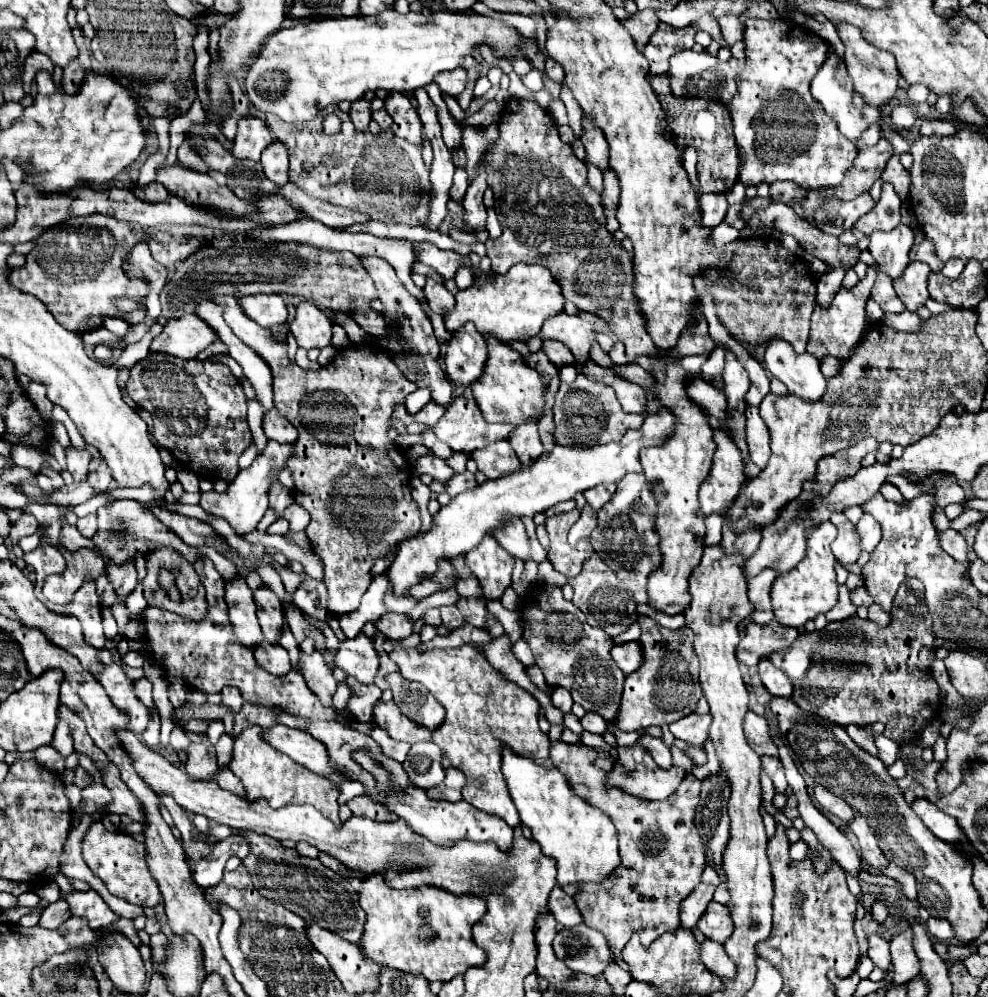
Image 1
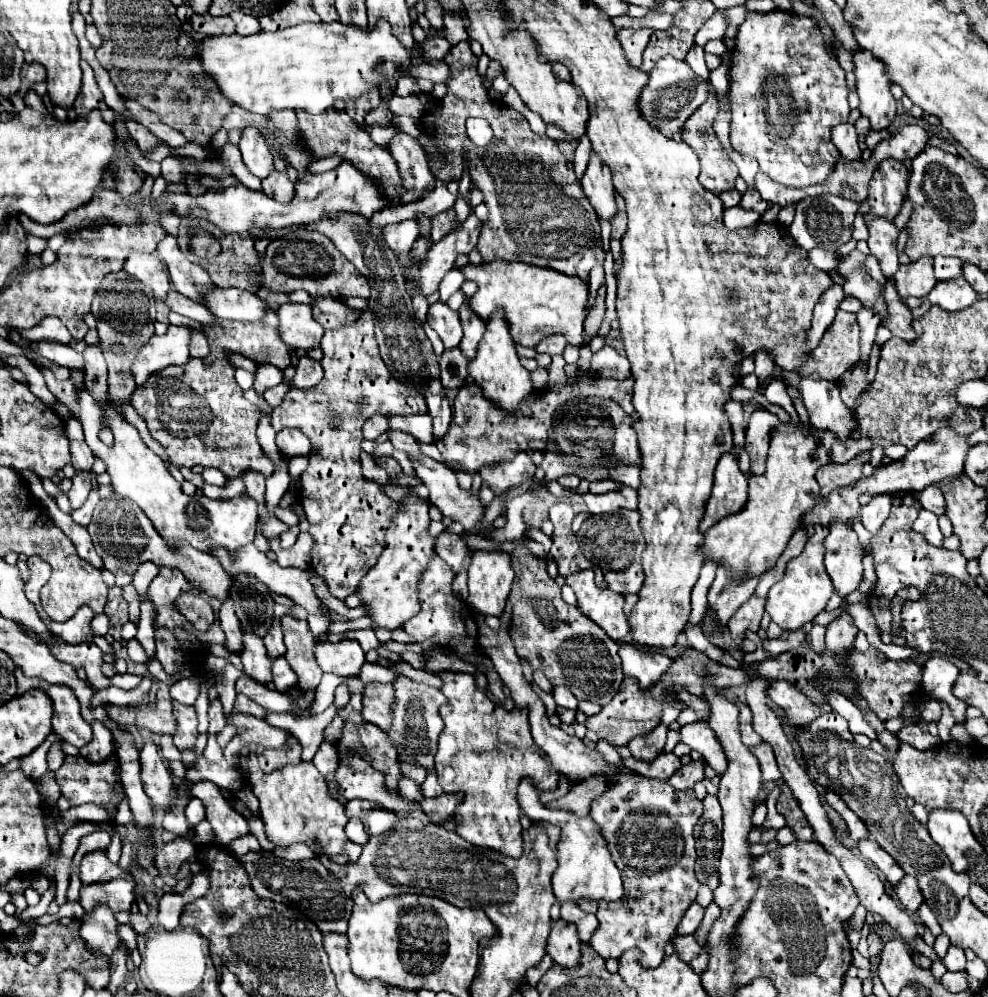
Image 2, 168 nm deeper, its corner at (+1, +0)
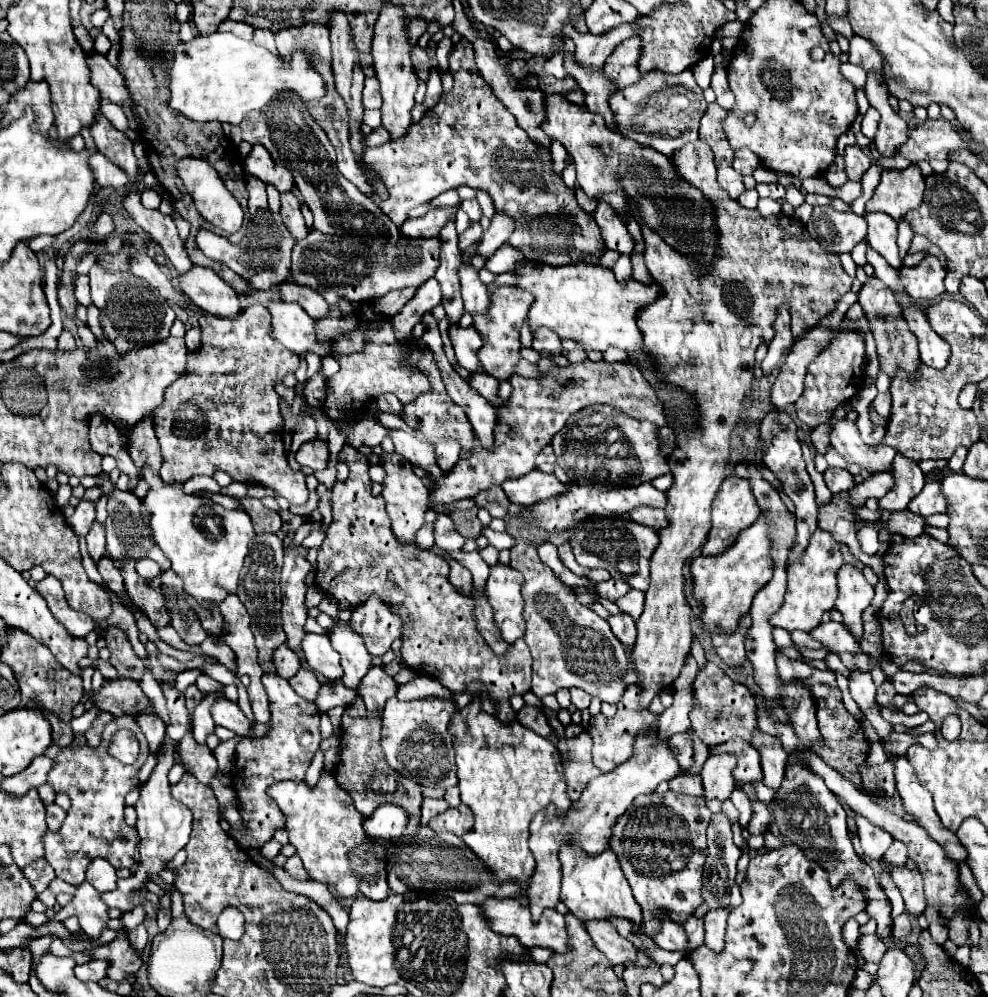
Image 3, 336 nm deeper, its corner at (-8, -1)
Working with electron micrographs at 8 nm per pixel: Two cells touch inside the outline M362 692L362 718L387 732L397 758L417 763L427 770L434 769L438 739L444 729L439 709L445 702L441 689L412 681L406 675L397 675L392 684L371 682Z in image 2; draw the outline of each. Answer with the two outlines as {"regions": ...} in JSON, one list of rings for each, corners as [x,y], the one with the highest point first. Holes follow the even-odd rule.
{"regions":[[[[397,675],[392,681],[394,690],[394,704],[392,728],[387,732],[397,758],[417,763],[427,770],[434,769],[438,739],[444,729],[444,720],[440,717],[439,709],[445,702],[441,689],[425,685],[423,682],[412,681],[406,675]]],[[[371,682],[362,692],[362,718],[380,727],[384,732],[392,728],[394,690],[391,684]]]]}

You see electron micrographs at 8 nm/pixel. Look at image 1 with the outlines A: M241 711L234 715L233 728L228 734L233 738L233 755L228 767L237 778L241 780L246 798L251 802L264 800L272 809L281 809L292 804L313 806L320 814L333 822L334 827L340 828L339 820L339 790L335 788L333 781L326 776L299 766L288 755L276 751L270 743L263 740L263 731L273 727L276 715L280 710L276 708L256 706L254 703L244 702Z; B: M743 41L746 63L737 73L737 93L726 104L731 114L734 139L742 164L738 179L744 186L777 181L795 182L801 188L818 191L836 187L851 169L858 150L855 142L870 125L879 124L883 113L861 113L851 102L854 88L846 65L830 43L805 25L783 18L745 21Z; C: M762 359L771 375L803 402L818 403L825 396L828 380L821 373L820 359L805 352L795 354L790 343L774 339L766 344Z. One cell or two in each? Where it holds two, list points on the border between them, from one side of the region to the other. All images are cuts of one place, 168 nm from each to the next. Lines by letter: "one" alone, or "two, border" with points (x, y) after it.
A: two, border (263, 729), (256, 725), (247, 726), (233, 738)
B: two, border (831, 47), (825, 61), (811, 79), (810, 94), (834, 120), (837, 128), (854, 142)
C: one

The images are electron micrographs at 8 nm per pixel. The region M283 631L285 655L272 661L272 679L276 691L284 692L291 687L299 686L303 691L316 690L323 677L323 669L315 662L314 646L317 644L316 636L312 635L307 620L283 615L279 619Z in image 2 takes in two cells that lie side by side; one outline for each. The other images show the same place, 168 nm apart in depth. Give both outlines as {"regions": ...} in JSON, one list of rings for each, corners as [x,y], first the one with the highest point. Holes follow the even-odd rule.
{"regions":[[[[283,615],[279,619],[283,631],[286,659],[294,674],[298,676],[303,691],[316,690],[323,677],[323,669],[315,662],[316,636],[312,635],[307,620]]],[[[279,656],[272,661],[271,673],[276,691],[284,692],[291,687],[299,686],[298,676],[294,674],[284,656]]]]}

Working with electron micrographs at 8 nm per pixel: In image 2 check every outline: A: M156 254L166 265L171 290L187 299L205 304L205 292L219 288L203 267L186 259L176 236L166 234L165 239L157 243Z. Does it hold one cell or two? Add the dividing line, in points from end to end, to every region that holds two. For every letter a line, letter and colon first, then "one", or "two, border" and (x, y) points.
A: one

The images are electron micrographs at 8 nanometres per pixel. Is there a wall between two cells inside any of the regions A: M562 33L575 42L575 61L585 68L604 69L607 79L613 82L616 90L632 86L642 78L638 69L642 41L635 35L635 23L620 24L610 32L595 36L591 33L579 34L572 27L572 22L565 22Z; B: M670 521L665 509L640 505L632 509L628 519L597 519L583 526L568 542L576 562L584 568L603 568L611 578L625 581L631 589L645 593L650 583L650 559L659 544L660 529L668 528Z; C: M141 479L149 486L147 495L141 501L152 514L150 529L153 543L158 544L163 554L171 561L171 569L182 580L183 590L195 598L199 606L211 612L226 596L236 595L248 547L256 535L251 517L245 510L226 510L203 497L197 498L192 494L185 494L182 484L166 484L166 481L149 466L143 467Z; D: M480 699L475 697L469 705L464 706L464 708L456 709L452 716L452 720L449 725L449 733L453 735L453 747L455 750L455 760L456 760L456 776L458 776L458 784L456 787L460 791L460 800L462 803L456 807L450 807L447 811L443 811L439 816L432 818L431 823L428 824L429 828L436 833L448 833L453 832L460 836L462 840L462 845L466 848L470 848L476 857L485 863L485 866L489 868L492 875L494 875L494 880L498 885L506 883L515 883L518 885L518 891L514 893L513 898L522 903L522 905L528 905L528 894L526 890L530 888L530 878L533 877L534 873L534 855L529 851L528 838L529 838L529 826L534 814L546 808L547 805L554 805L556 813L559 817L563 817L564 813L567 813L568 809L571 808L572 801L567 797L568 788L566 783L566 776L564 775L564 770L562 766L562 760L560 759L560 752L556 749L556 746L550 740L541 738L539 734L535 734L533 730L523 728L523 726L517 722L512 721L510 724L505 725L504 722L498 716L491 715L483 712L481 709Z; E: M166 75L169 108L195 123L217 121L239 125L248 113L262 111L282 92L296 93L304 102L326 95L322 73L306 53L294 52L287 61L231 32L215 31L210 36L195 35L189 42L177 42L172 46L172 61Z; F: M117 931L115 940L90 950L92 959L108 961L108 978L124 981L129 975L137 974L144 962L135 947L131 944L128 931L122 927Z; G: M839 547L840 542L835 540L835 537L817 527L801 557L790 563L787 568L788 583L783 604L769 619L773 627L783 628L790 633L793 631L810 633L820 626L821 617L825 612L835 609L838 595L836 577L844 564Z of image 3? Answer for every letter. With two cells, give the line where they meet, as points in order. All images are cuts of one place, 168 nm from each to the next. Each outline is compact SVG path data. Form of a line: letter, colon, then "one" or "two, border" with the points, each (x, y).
A: two, border (634, 35), (623, 39), (610, 52), (603, 64), (604, 68)
B: two, border (628, 518), (652, 528), (657, 533)
C: one
D: two, border (461, 803), (464, 803), (471, 810), (473, 827), (460, 836)
E: one
F: one
G: one

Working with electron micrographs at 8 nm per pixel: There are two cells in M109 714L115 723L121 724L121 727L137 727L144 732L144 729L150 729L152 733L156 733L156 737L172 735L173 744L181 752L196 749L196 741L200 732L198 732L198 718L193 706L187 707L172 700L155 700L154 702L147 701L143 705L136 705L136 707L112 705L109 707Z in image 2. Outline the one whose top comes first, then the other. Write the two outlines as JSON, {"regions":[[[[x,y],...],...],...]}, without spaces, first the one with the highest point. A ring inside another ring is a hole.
{"regions":[[[[172,700],[147,701],[136,707],[112,705],[109,707],[109,714],[121,727],[137,727],[144,732],[144,729],[150,729],[152,733],[156,733],[156,737],[173,736],[177,730]]],[[[173,702],[173,711],[177,722],[177,730],[173,735],[175,747],[181,752],[186,750],[195,750],[198,734],[198,718],[196,710],[192,706],[182,705],[179,702]]]]}

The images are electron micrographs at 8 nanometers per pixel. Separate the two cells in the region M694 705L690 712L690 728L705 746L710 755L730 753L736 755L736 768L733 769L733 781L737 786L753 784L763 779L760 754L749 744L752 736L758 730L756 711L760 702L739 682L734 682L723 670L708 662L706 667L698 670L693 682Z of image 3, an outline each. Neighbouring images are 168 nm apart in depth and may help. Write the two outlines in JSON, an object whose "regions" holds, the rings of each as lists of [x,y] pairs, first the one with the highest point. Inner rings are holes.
{"regions":[[[[708,662],[706,667],[698,670],[693,682],[694,705],[690,712],[690,728],[707,747],[724,744],[731,739],[740,738],[745,741],[752,740],[752,736],[758,730],[756,711],[760,702],[739,682],[734,682],[723,670]]],[[[740,738],[731,739],[724,744],[708,747],[710,755],[730,753],[736,755],[736,768],[733,769],[733,781],[737,786],[753,784],[763,779],[763,772],[760,763],[760,754],[749,744]]]]}

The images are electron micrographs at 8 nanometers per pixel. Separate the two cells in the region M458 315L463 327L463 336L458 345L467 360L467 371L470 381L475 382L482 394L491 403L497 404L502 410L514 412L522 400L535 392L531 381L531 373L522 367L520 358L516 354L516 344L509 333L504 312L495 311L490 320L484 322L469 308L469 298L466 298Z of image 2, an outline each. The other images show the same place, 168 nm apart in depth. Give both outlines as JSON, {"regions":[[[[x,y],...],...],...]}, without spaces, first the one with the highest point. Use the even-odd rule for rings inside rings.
{"regions":[[[[466,298],[462,307],[458,309],[458,315],[463,327],[463,336],[458,347],[467,360],[467,364],[470,364],[471,361],[474,361],[478,344],[486,330],[486,322],[470,310],[469,298]]],[[[495,311],[486,322],[486,330],[478,344],[474,361],[467,364],[467,371],[470,381],[479,386],[486,399],[507,412],[514,412],[527,395],[535,392],[531,373],[520,365],[520,358],[516,353],[516,344],[509,333],[504,312]]]]}

